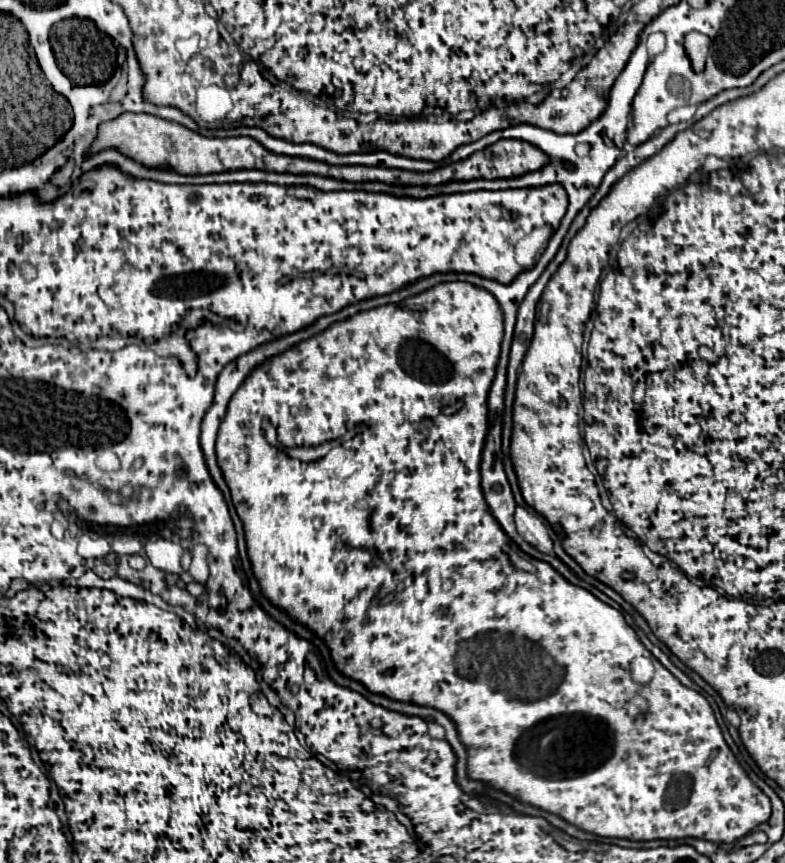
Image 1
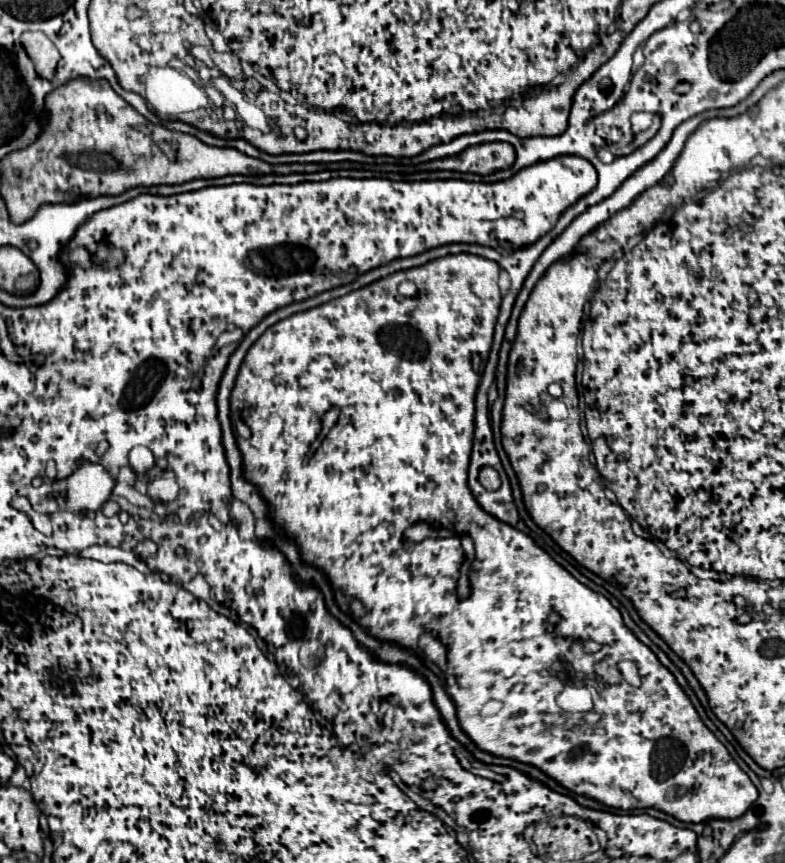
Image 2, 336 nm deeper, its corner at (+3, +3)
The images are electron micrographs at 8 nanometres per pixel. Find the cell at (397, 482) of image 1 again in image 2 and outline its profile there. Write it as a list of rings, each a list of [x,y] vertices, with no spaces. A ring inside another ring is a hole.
[[[457,253],[453,255],[453,277],[451,277],[451,255],[433,259],[421,267],[413,267],[407,271],[399,271],[393,275],[387,275],[379,281],[373,281],[371,285],[351,291],[339,299],[333,299],[329,303],[323,303],[319,307],[307,309],[303,313],[295,313],[279,323],[275,323],[271,329],[267,329],[257,341],[255,345],[249,349],[239,377],[235,381],[235,389],[231,393],[231,411],[241,411],[243,421],[249,425],[251,429],[251,437],[249,439],[237,439],[239,449],[243,453],[243,465],[245,465],[245,477],[259,487],[259,493],[267,499],[267,503],[271,505],[271,517],[275,519],[275,523],[279,523],[289,537],[293,537],[301,549],[301,557],[303,561],[319,567],[323,573],[327,573],[327,577],[331,579],[331,585],[339,591],[345,593],[347,599],[355,599],[361,601],[365,607],[365,615],[359,619],[359,623],[363,627],[369,629],[371,635],[379,637],[381,641],[395,641],[403,647],[411,647],[415,649],[417,639],[423,631],[431,631],[433,635],[437,635],[437,639],[447,647],[447,659],[449,659],[449,673],[457,679],[451,687],[447,687],[447,693],[451,695],[451,699],[455,701],[457,707],[457,717],[459,717],[459,725],[461,729],[475,741],[475,745],[487,753],[493,753],[497,757],[507,757],[507,759],[517,759],[521,763],[529,763],[539,767],[541,771],[545,771],[549,777],[557,779],[563,787],[567,787],[573,793],[579,795],[587,795],[599,803],[605,803],[609,807],[615,809],[645,809],[645,807],[653,807],[659,811],[665,811],[669,815],[673,815],[679,821],[685,823],[701,823],[707,819],[735,819],[741,817],[751,803],[757,799],[757,789],[751,783],[751,779],[747,777],[747,773],[733,761],[733,757],[729,755],[729,751],[721,743],[716,736],[705,727],[705,723],[699,719],[693,703],[689,701],[689,697],[683,693],[683,689],[677,685],[675,677],[659,663],[659,659],[647,645],[643,645],[623,623],[621,613],[609,603],[609,599],[605,599],[603,595],[591,591],[589,587],[585,587],[583,583],[579,583],[567,569],[563,569],[559,563],[555,563],[541,547],[537,547],[533,543],[533,539],[521,531],[517,531],[515,527],[501,523],[499,519],[491,517],[487,511],[481,509],[481,505],[475,501],[475,497],[469,491],[467,485],[467,467],[469,467],[469,453],[471,453],[471,443],[474,437],[474,417],[475,417],[475,397],[477,393],[477,385],[479,385],[479,371],[483,361],[487,361],[489,357],[489,349],[491,349],[491,341],[493,341],[493,327],[499,315],[499,305],[501,305],[501,293],[497,287],[497,279],[499,279],[499,265],[495,265],[495,261],[487,261],[485,257],[479,255],[471,255],[471,253]],[[401,281],[413,281],[419,289],[417,299],[405,299],[397,293],[397,285]],[[331,407],[339,407],[339,419],[335,423],[335,427],[329,431],[329,435],[321,441],[321,445],[315,449],[315,453],[307,455],[311,449],[311,443],[317,439],[319,431],[321,431],[321,415],[325,411],[329,411]],[[415,521],[435,521],[437,525],[445,525],[445,527],[453,527],[459,533],[469,533],[473,537],[475,543],[475,561],[471,563],[471,593],[465,601],[459,601],[457,597],[457,577],[459,577],[459,567],[465,559],[465,553],[461,549],[461,541],[457,537],[449,537],[449,539],[433,539],[427,543],[427,539],[423,539],[425,543],[411,543],[403,539],[403,531],[413,525]],[[551,611],[557,611],[561,615],[561,623],[557,627],[551,627],[547,623],[547,617]],[[583,639],[593,639],[599,645],[611,645],[611,671],[613,671],[613,664],[622,659],[629,659],[637,665],[638,673],[641,675],[641,687],[631,687],[627,681],[623,681],[619,677],[619,684],[607,685],[601,683],[601,687],[597,691],[603,691],[605,695],[597,693],[595,699],[595,711],[603,713],[601,723],[597,723],[597,729],[603,729],[603,733],[593,733],[593,727],[587,727],[583,721],[579,721],[579,729],[575,727],[575,723],[567,721],[563,725],[547,725],[543,721],[545,715],[549,713],[563,713],[555,701],[557,691],[551,693],[543,693],[539,689],[539,671],[549,669],[553,665],[555,659],[563,659],[565,653],[573,647],[579,645]],[[487,701],[501,701],[503,707],[499,713],[483,717],[481,709]]]

